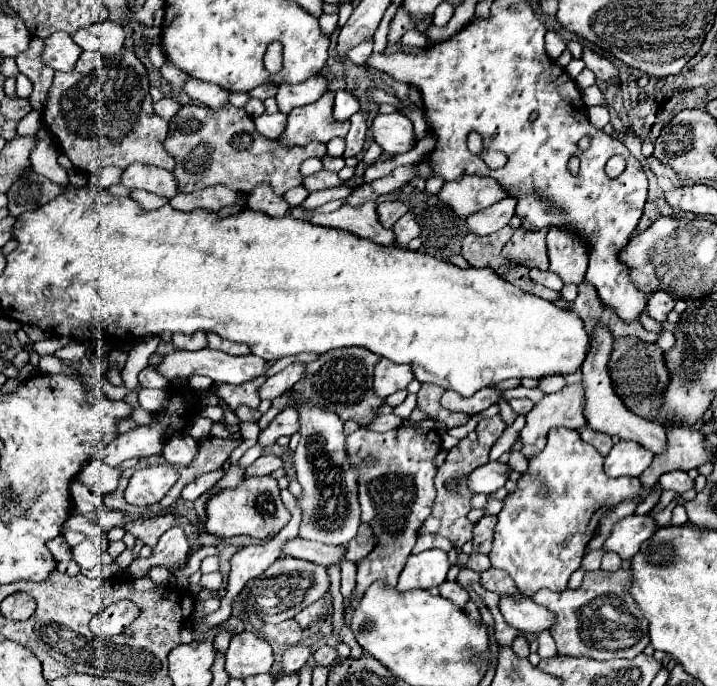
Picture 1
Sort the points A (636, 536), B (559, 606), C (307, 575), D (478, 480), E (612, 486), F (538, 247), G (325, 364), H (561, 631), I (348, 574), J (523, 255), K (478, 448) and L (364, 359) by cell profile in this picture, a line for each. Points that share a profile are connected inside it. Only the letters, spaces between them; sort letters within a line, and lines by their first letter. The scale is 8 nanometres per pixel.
A
B H
C
D
E
F J
G L
I
K

